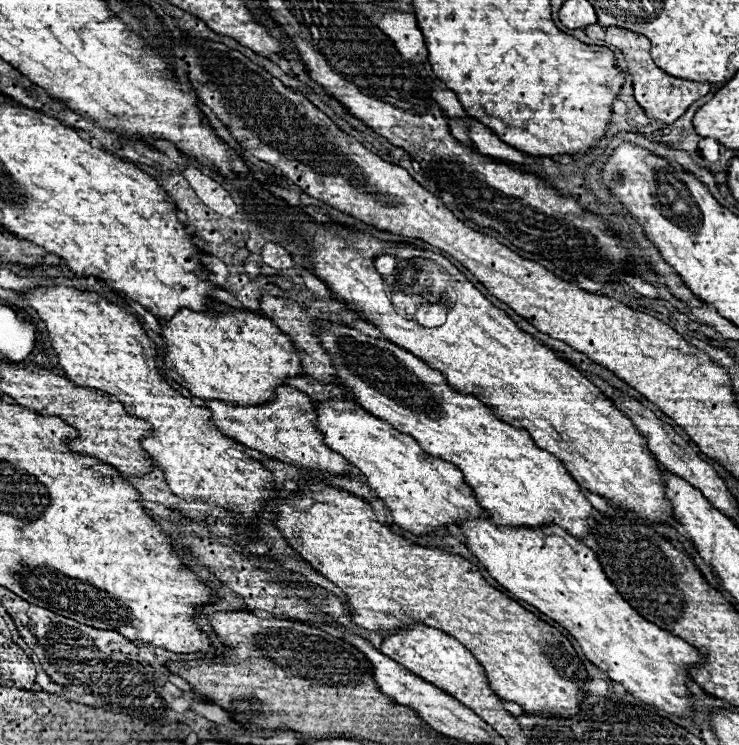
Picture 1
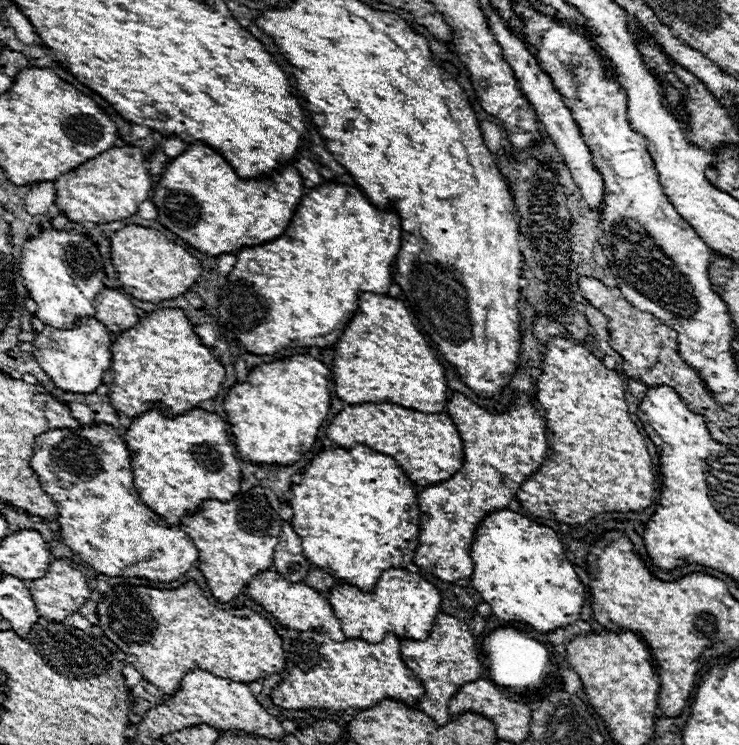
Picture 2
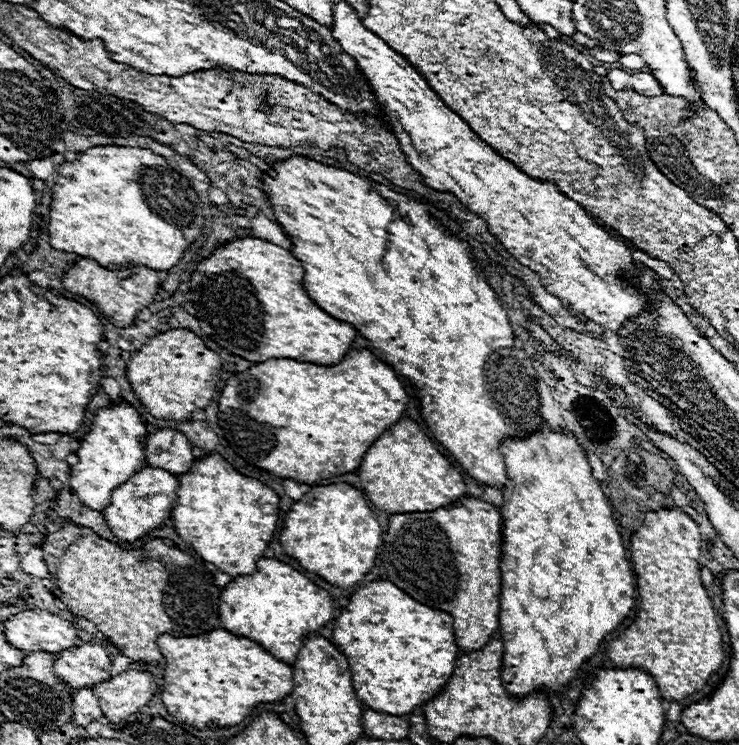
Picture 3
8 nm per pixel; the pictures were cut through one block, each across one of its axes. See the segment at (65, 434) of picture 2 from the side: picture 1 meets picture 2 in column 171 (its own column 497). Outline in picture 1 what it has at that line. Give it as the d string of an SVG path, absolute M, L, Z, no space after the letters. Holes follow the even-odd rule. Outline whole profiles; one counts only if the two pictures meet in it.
M474 518L460 524L460 532L466 538L466 548L480 560L480 564L490 572L490 576L510 590L516 598L536 606L540 612L556 620L562 628L566 628L576 642L580 644L586 658L604 670L614 682L622 684L630 694L640 698L646 704L652 704L664 712L676 716L690 716L694 712L690 698L690 690L686 686L688 666L700 664L702 658L694 646L684 642L678 636L646 622L624 598L616 592L616 588L608 582L606 574L600 568L596 554L578 538L570 536L556 524L548 524L542 528L526 528L526 526L494 526L490 518Z

